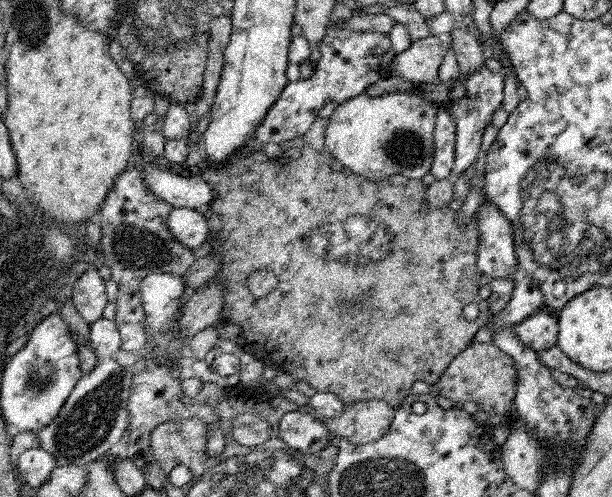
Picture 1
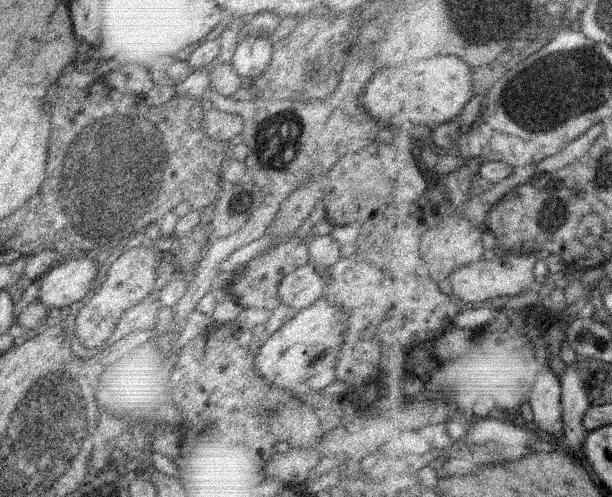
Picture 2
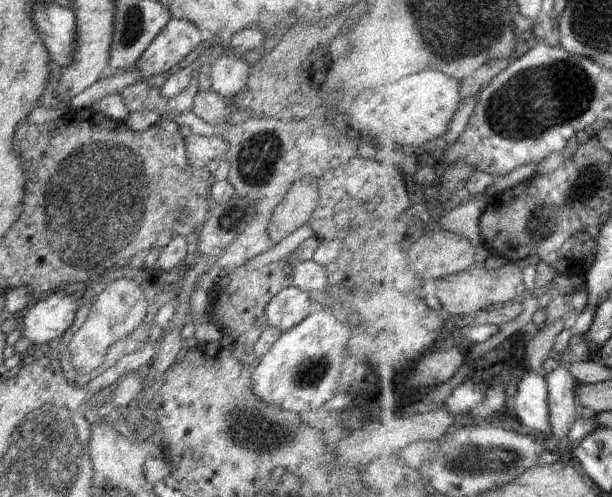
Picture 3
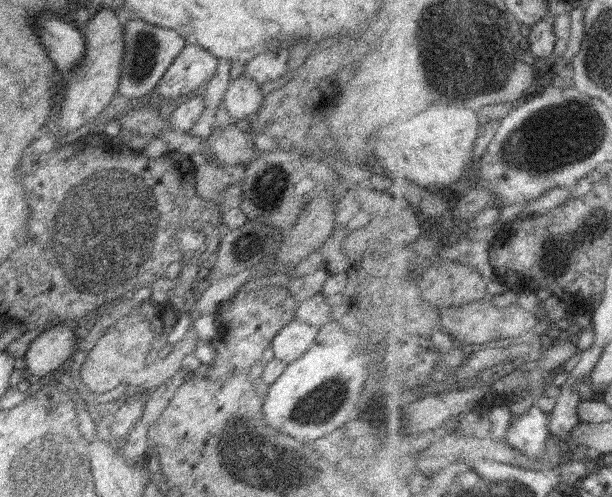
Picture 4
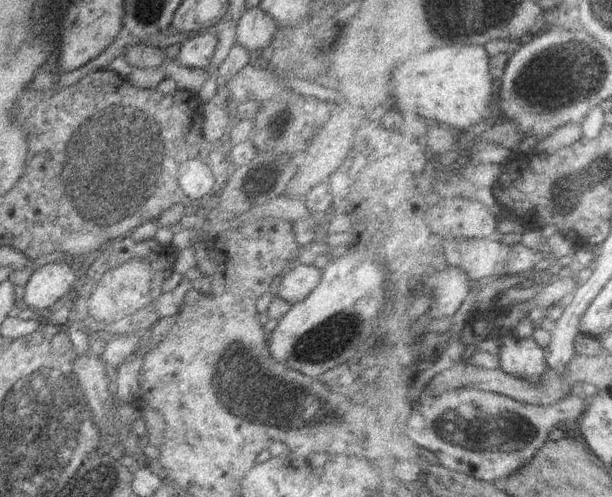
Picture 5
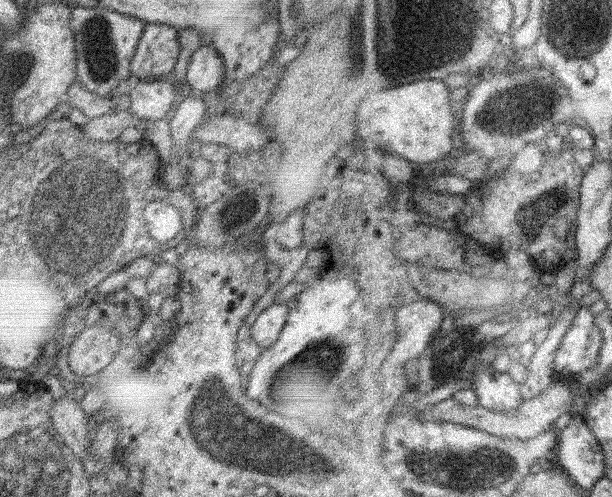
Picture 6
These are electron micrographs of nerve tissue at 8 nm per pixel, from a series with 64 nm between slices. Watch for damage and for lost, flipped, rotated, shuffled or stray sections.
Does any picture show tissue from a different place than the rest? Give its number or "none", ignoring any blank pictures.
1

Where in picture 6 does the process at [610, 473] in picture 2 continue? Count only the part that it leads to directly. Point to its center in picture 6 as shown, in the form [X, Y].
[581, 451]

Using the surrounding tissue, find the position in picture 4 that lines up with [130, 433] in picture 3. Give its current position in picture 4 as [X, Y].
[135, 461]

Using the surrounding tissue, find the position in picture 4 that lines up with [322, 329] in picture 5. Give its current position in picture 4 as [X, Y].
[316, 391]

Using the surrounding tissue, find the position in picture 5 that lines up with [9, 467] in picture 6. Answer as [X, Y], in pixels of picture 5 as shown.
[21, 410]

